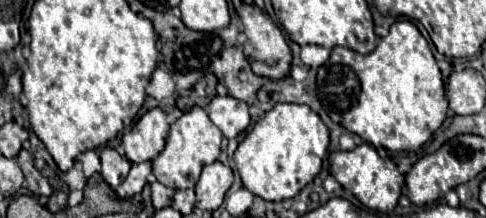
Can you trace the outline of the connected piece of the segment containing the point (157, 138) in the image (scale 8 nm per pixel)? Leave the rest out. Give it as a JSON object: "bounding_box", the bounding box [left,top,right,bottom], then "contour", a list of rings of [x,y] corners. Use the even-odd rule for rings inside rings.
{"bounding_box":[123,108,169,162],"contour":[[[153,108],[145,112],[129,134],[123,136],[125,156],[131,162],[153,160],[165,146],[169,124],[165,122],[165,112],[161,108]]]}

